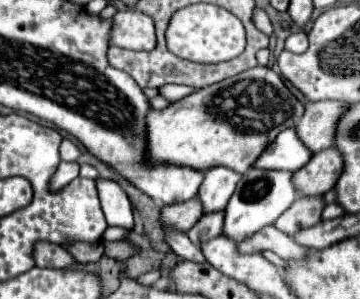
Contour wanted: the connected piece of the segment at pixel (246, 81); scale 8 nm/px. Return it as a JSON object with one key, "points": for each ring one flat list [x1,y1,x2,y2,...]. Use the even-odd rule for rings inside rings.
{"points":[[254,67,238,77,208,85,172,103,162,111,148,113,148,161,186,165,204,171,214,165,244,175,276,135,302,119,304,105,290,93,270,67]]}

